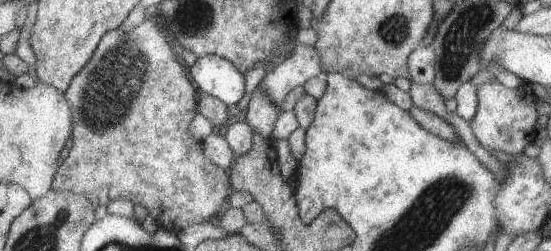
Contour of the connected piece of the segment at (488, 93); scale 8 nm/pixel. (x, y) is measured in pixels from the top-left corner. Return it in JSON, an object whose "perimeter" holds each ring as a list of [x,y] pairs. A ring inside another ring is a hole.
{"perimeter":[[[497,80],[489,83],[479,84],[478,94],[480,104],[477,115],[471,121],[474,135],[481,146],[491,151],[501,153],[519,153],[527,143],[535,141],[535,97],[527,84],[519,87],[508,88]]]}

